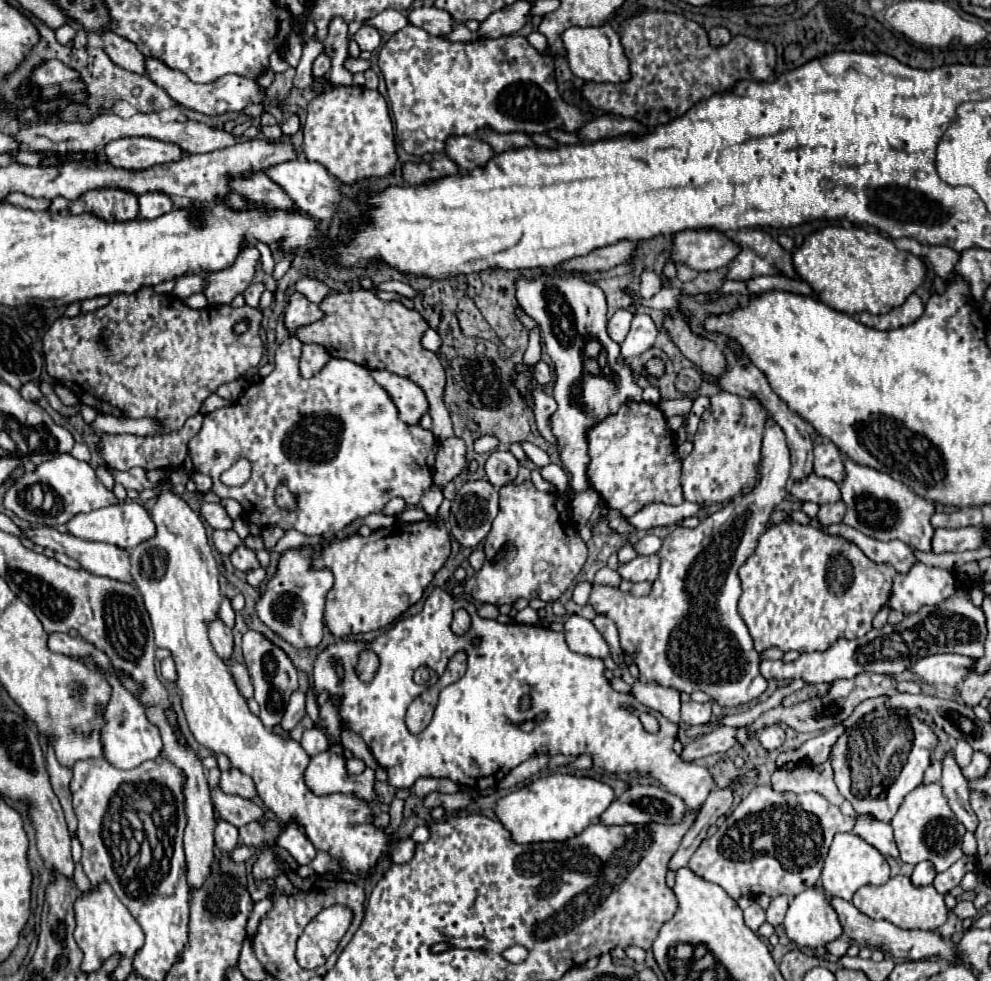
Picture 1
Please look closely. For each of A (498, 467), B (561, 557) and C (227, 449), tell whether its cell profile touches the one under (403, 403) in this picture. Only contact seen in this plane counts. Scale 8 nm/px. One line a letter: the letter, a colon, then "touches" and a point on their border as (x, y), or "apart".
A: apart
B: apart
C: touches (376, 382)

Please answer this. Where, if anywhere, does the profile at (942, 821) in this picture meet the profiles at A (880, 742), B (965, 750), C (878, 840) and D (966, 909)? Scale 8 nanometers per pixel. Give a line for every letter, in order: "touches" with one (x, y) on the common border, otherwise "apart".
A: touches (903, 800)
B: apart
C: touches (894, 840)
D: apart

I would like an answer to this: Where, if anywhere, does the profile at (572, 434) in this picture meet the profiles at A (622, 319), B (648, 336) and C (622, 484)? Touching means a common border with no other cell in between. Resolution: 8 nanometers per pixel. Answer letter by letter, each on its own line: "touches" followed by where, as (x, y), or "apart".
A: touches (609, 335)
B: touches (619, 354)
C: touches (592, 428)

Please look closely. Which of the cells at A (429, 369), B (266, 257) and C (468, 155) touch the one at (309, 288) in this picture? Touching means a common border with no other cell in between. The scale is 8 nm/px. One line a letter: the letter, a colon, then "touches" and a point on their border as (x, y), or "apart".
A: touches (325, 296)
B: apart
C: apart

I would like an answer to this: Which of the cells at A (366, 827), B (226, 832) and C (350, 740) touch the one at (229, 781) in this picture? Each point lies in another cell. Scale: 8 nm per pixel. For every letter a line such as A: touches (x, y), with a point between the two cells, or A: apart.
A: touches (247, 776)
B: apart
C: apart

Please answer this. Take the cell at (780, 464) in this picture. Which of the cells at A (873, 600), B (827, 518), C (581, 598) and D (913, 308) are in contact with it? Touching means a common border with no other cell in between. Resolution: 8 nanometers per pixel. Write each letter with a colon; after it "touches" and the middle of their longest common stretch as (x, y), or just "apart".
A: touches (741, 593)
B: apart
C: touches (590, 593)
D: apart

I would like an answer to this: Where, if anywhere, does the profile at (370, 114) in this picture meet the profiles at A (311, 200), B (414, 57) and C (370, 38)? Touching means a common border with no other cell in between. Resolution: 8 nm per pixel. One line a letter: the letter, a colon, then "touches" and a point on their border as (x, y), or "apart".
A: touches (323, 166)
B: touches (392, 120)
C: apart

